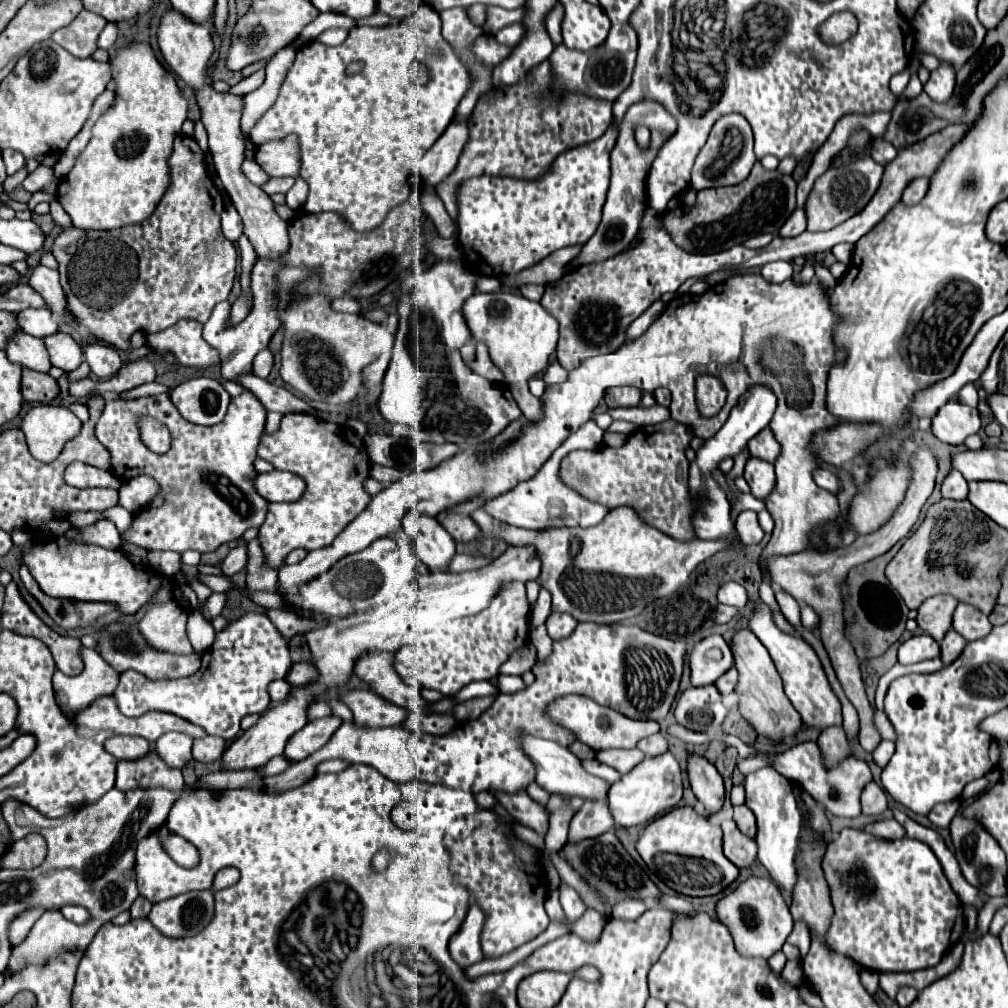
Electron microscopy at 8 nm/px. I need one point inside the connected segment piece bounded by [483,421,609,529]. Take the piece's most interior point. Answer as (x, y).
(543, 501)

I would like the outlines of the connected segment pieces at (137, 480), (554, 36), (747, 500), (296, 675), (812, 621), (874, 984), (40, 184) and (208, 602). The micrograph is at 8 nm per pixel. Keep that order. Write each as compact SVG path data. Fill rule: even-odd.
M137 475L129 481L125 481L119 489L119 505L123 505L131 513L139 513L145 509L151 499L161 491L157 479L151 475Z
M557 1L557 5L547 13L547 17L543 21L543 25L545 25L545 29L547 29L553 45L561 43L561 21L563 21L563 13L565 13L563 5Z
M737 495L737 503L735 503L731 513L733 513L733 519L735 519L737 513L741 513L741 511L752 510L759 513L763 507L765 507L765 503L761 499L753 499L751 495Z
M295 663L291 673L287 675L287 681L293 683L293 685L307 685L307 683L313 683L317 675L319 673L317 673L315 665L311 665L311 663Z
M801 607L801 621L805 627L817 627L819 625L819 615L811 607Z
M863 971L863 973L861 973L861 983L863 983L863 987L873 995L873 993L879 989L879 973Z
M39 165L35 171L28 173L22 185L27 191L34 193L42 190L53 179L53 169L44 165Z
M211 593L205 599L205 603L203 603L203 615L205 615L205 619L213 621L215 617L219 617L223 605L225 605L225 595L223 593Z

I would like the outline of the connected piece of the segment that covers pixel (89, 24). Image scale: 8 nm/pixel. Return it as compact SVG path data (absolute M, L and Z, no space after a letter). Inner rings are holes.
M83 9L67 27L57 29L51 35L51 39L59 43L63 49L67 49L71 55L87 59L99 49L97 39L105 25L107 21L103 17Z

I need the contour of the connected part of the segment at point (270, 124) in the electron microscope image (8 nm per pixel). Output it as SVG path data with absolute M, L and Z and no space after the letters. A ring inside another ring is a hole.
M421 5L407 19L399 19L397 25L353 27L347 39L337 47L321 43L303 45L279 89L277 101L253 127L249 137L255 145L261 145L297 133L301 145L299 177L309 183L305 211L337 211L355 231L371 231L385 221L393 207L411 197L419 181L419 161L447 129L457 105L469 91L469 81L467 65L459 59L455 49L441 39L439 13L429 5ZM413 61L429 69L427 85L413 85L409 81Z

